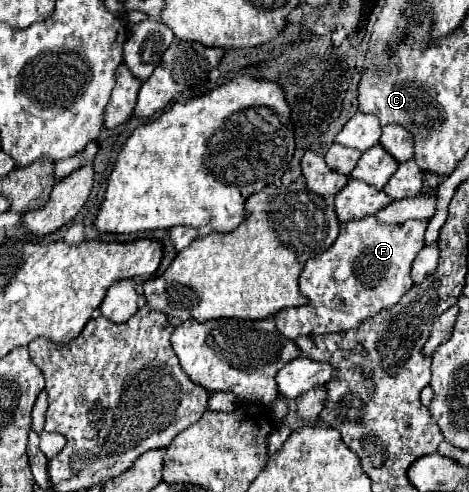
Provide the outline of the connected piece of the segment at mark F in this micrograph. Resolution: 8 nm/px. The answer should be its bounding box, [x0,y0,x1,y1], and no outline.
[274,216,428,340]

